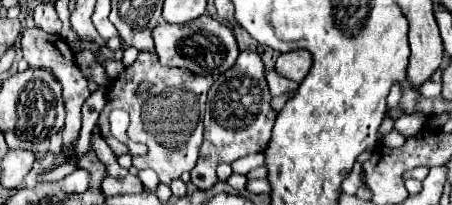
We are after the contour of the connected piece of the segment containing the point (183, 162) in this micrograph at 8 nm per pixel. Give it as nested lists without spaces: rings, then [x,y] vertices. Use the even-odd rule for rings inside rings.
[[[142,51],[138,59],[118,75],[110,89],[108,89],[108,103],[100,115],[100,133],[104,135],[106,143],[112,147],[116,155],[128,153],[128,147],[122,145],[110,133],[108,115],[114,109],[124,109],[130,115],[128,137],[136,143],[148,145],[148,153],[152,155],[134,155],[132,165],[138,169],[154,169],[164,185],[178,179],[184,171],[190,171],[200,153],[202,145],[202,119],[204,119],[204,105],[206,93],[212,85],[212,77],[196,77],[184,69],[168,69],[158,63],[154,51]],[[142,81],[150,81],[150,91],[138,93]]]

